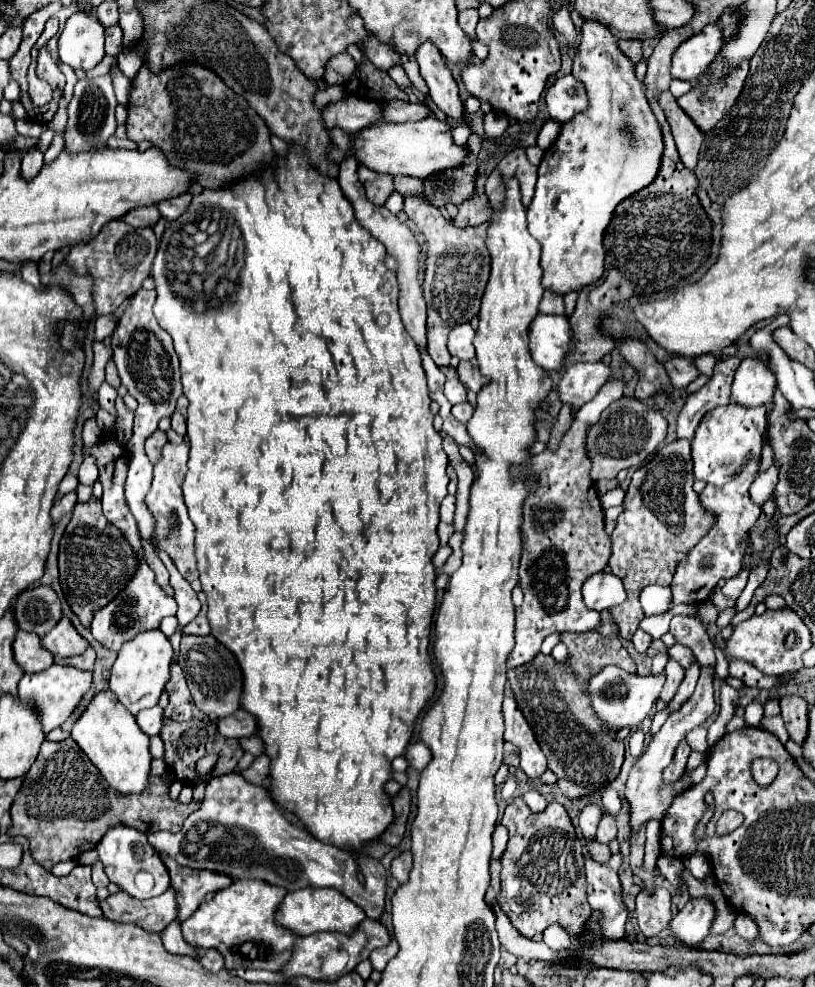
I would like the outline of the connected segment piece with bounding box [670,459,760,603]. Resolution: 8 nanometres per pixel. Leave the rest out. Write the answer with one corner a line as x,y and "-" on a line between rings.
752,459
746,463
744,471
738,473
724,487
706,485
706,489
700,493
702,507
716,515
716,523
712,525
708,535
704,535
704,539
700,539
696,547
692,547
688,557
678,563
674,581
670,585
674,603
702,603
710,597
712,589
718,585
722,577
730,579
742,569
742,551
738,549
738,543
748,537
752,525
760,515
760,507
756,507
748,495
748,487
756,477
758,465
760,465
760,459

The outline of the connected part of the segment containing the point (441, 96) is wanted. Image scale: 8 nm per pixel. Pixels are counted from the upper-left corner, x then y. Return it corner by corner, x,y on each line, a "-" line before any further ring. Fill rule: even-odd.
424,43
416,49
414,59
420,65
420,75
426,81
430,89
432,101
452,119
464,117
464,107
458,95
458,85
452,77
452,71
448,69
448,63
444,63
444,57
440,57
440,51
436,51
434,43

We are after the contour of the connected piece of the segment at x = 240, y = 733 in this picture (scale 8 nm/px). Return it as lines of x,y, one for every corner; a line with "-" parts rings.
240,709
234,715
228,715
228,717
220,719
218,721
218,731
224,737
236,737
236,739
250,737
250,735
258,733
258,719
252,717
248,711

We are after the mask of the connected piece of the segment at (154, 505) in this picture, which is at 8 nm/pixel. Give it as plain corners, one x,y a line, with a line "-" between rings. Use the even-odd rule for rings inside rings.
166,443
162,449
162,459
154,465
154,481
150,487
150,493
146,495
146,505
150,507
150,511
156,517
156,541
158,545
172,557
172,561
176,563
178,571
184,575
186,581
194,581
198,577
198,569
196,569
196,559
194,559
194,523
188,517
188,509
184,505
184,497
182,497
182,483
184,483
184,475
188,471
186,467
188,463
188,445
180,443

